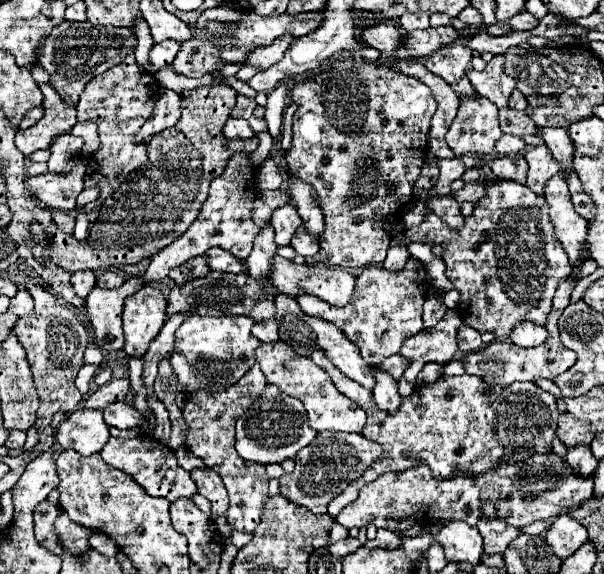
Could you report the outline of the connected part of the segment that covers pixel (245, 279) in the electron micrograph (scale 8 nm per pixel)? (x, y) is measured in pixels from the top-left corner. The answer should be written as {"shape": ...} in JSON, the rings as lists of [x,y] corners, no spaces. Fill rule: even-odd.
{"shape":[[[209,272],[205,278],[197,278],[187,282],[183,288],[173,286],[169,294],[167,304],[167,316],[173,312],[189,312],[193,308],[193,314],[199,316],[225,316],[225,314],[245,314],[251,316],[255,322],[275,318],[275,298],[267,296],[261,298],[261,286],[257,280],[253,280],[247,274],[221,274],[221,272]]]}

